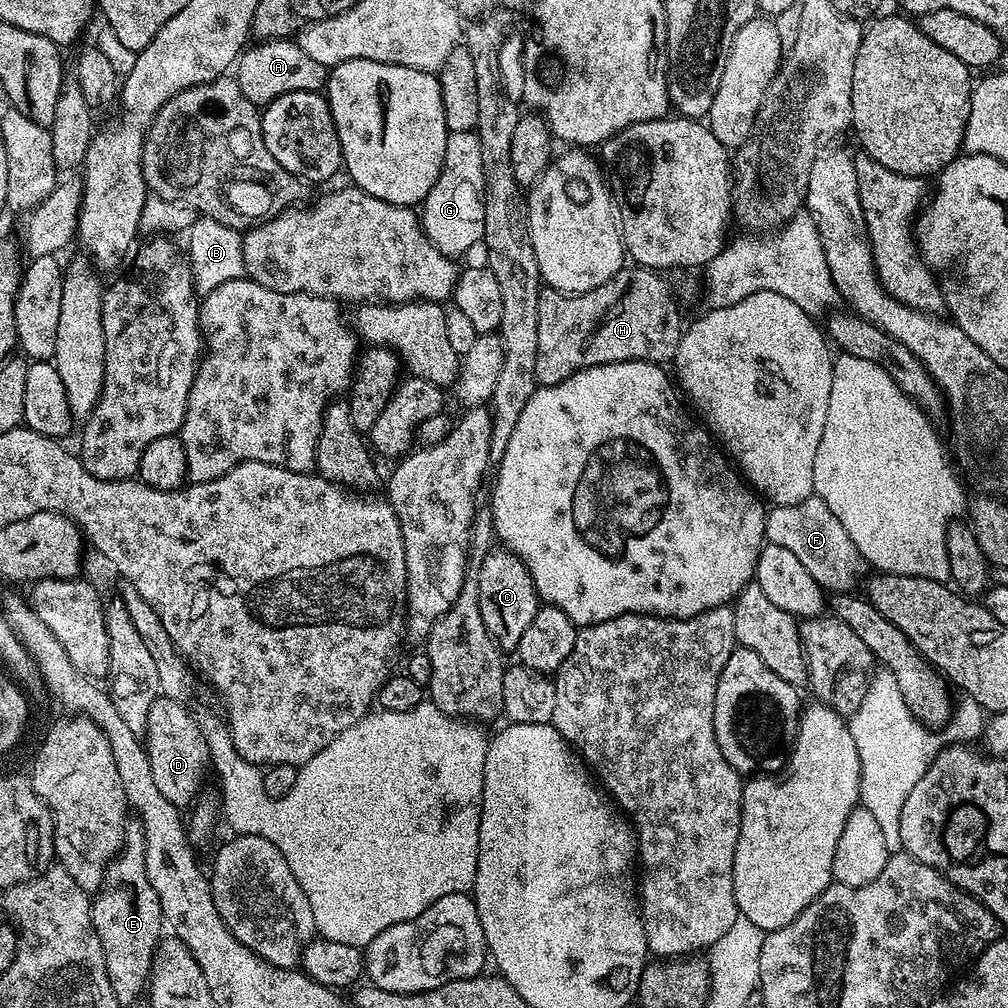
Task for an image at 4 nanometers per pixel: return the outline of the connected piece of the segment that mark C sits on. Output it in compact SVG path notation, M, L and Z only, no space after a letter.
M503 546L493 547L478 561L480 573L475 573L478 582L478 598L482 622L486 622L486 630L496 643L504 650L515 650L522 634L526 634L526 626L534 622L534 614L538 607L536 587L530 578L530 570L518 558Z

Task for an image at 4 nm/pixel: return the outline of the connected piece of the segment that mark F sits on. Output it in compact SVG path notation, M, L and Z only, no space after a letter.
M813 495L797 504L777 504L767 509L764 517L764 538L774 546L783 546L794 553L794 558L810 570L821 588L832 594L848 594L866 571L858 546L850 542L850 534L842 530L842 522L830 514L830 506Z

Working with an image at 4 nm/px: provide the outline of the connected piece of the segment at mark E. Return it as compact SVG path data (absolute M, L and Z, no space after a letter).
M132 822L124 829L124 844L104 875L104 885L91 897L92 921L102 942L110 990L121 1006L141 999L152 975L152 954L162 938L162 917L158 894L150 886L144 861L144 830Z

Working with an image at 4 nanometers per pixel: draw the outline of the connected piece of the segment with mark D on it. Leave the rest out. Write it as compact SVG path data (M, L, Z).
M160 695L154 706L150 706L150 714L146 718L148 729L142 737L144 749L150 758L150 774L154 777L162 798L181 810L187 809L201 795L204 775L210 772L208 743L195 715L188 710L177 700Z

